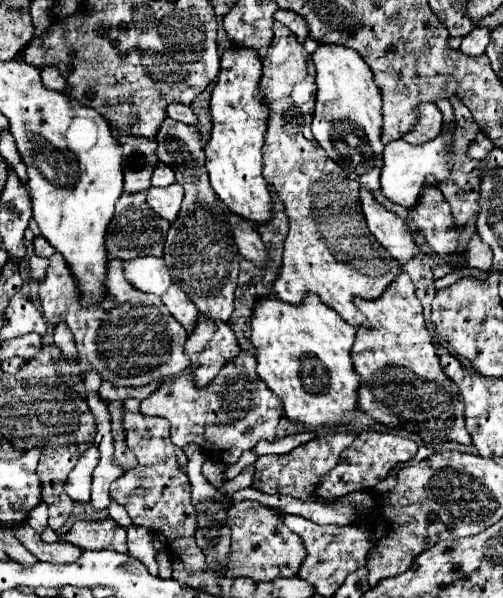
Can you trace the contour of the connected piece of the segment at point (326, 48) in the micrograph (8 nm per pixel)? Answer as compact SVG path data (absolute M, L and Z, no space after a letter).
M318 44L312 54L316 64L316 108L312 120L312 134L316 142L326 150L326 154L340 164L348 176L358 180L368 190L380 190L380 168L382 150L380 128L380 90L372 80L372 70L362 60L362 56L346 46Z

